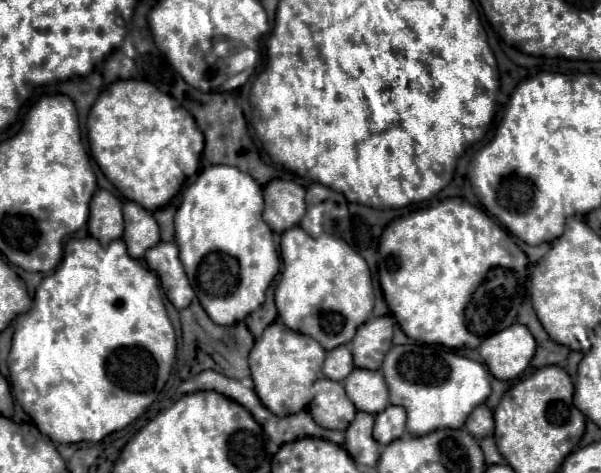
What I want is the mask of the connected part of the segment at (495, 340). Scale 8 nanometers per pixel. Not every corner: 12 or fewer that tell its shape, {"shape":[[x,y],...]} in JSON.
{"shape":[[524,325],[484,339],[478,349],[496,379],[530,365],[536,341]]}

